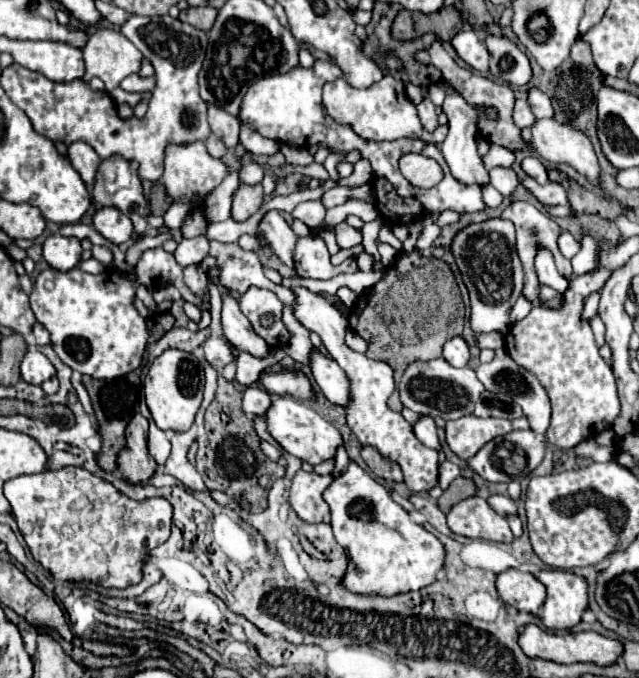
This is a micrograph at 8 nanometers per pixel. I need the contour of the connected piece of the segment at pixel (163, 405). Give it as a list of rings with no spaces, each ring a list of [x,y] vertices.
[[[166,349],[160,357],[152,361],[150,371],[144,379],[144,391],[146,391],[146,405],[152,413],[152,419],[162,431],[166,429],[188,431],[202,403],[204,369],[192,353],[186,353],[180,349]]]

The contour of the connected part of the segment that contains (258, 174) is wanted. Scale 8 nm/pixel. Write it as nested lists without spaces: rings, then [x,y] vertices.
[[[244,161],[244,163],[240,165],[240,181],[242,181],[242,183],[254,185],[254,183],[260,183],[262,177],[264,177],[264,171],[260,169],[258,163],[254,163],[254,161]]]

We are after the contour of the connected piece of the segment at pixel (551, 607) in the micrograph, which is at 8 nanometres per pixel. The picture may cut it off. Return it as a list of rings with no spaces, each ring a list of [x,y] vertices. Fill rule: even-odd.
[[[548,569],[536,573],[546,585],[548,597],[542,605],[540,619],[548,629],[572,629],[580,623],[582,613],[588,609],[588,583],[584,577],[564,569]]]

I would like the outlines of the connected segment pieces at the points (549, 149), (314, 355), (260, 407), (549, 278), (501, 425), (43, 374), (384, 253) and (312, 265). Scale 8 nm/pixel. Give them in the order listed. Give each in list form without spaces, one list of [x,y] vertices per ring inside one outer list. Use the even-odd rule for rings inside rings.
[[[538,119],[532,125],[532,147],[552,163],[568,163],[592,185],[600,185],[600,167],[590,139],[570,125],[562,125],[554,119]]]
[[[314,347],[310,353],[310,369],[326,399],[346,407],[348,381],[346,381],[346,373],[342,373],[338,363]]]
[[[252,385],[252,387],[246,387],[244,391],[244,411],[250,413],[250,415],[266,415],[266,411],[270,409],[272,405],[272,397],[270,393],[266,393],[264,389]]]
[[[538,245],[538,253],[536,253],[536,273],[538,273],[542,285],[556,287],[556,291],[560,291],[560,293],[566,293],[570,289],[570,279],[562,277],[558,273],[550,249],[546,249],[542,245]]]
[[[464,415],[456,421],[446,423],[446,441],[448,441],[450,449],[460,459],[470,459],[494,437],[506,435],[516,429],[526,429],[526,427],[528,427],[526,417],[520,417],[520,419],[494,419],[494,417],[480,419],[474,415]]]
[[[30,349],[22,361],[22,379],[26,383],[34,383],[34,385],[40,385],[44,383],[46,379],[54,377],[56,375],[56,369],[54,365],[50,363],[50,359],[46,355],[42,355],[38,349]]]
[[[378,241],[378,251],[380,251],[380,257],[382,257],[386,267],[390,267],[398,255],[398,251],[394,247],[390,247],[388,243],[382,243],[382,241]]]
[[[310,233],[306,237],[298,237],[298,241],[296,241],[294,269],[302,277],[330,279],[338,273],[358,271],[358,265],[356,265],[356,259],[352,259],[352,257],[340,265],[332,265],[324,239],[318,233]]]

